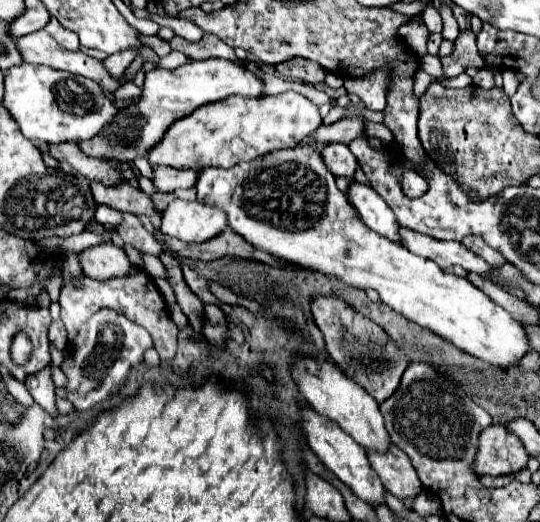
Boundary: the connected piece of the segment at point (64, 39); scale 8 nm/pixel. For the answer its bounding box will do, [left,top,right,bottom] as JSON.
[45,17,79,51]

